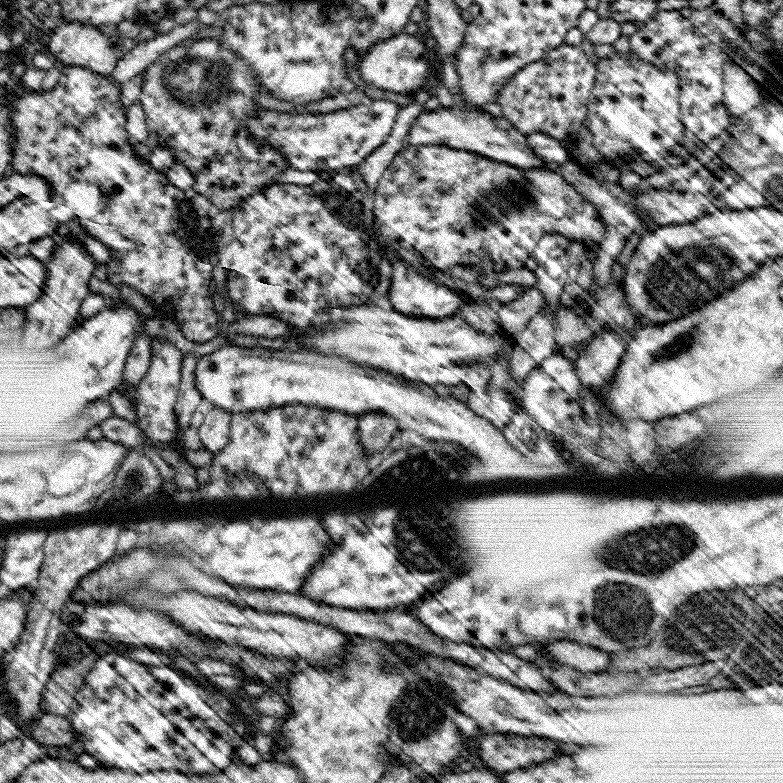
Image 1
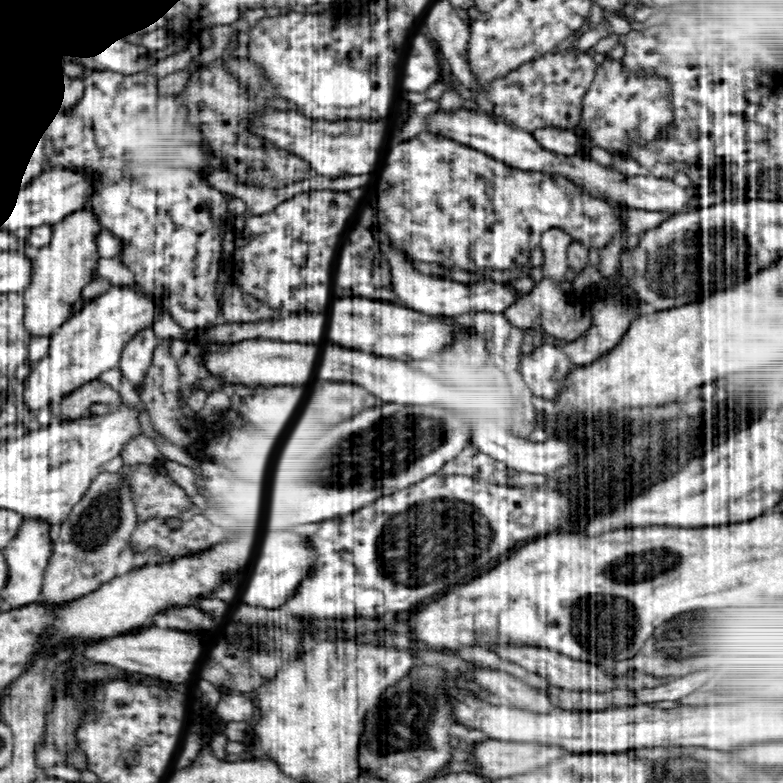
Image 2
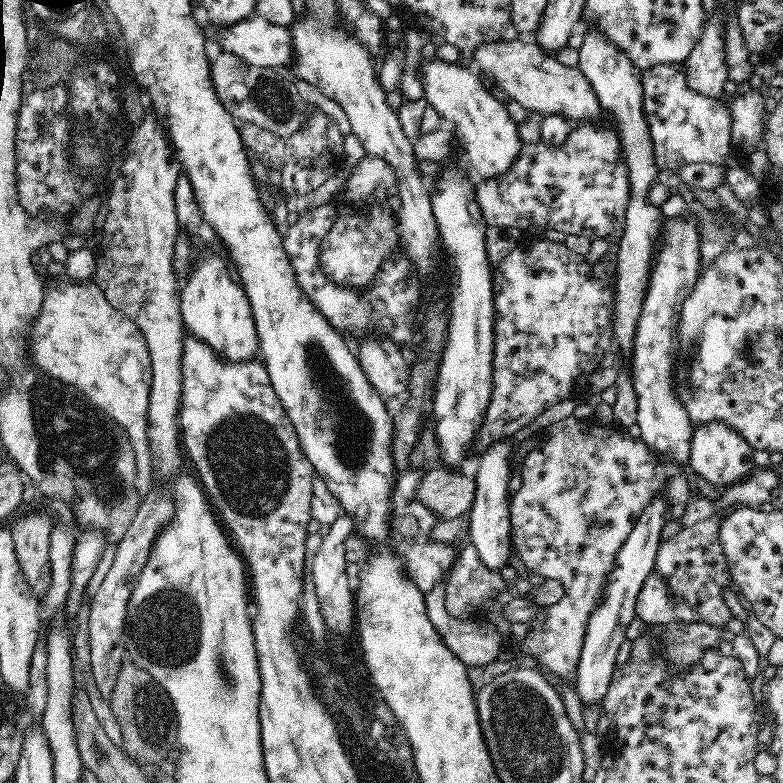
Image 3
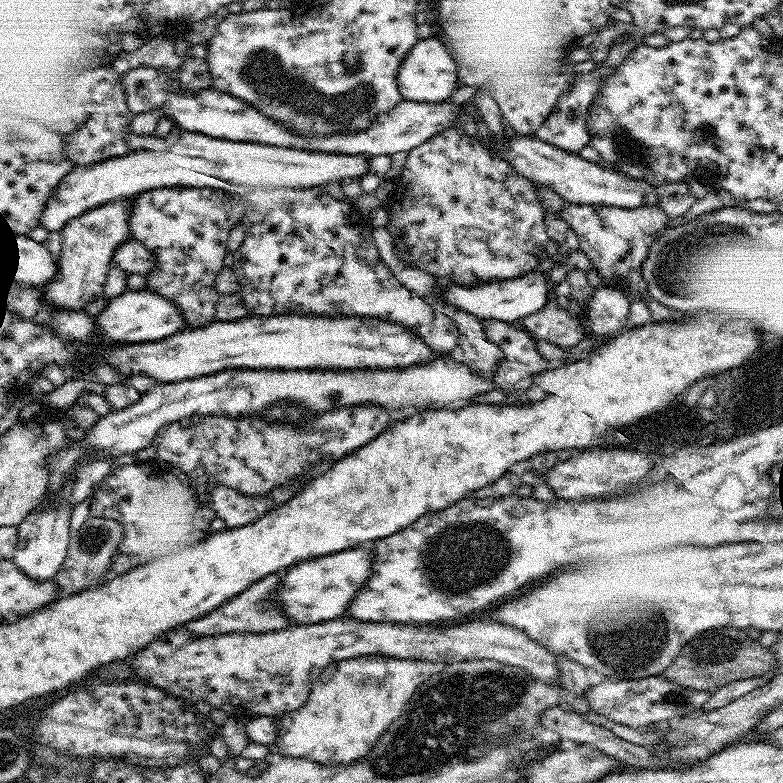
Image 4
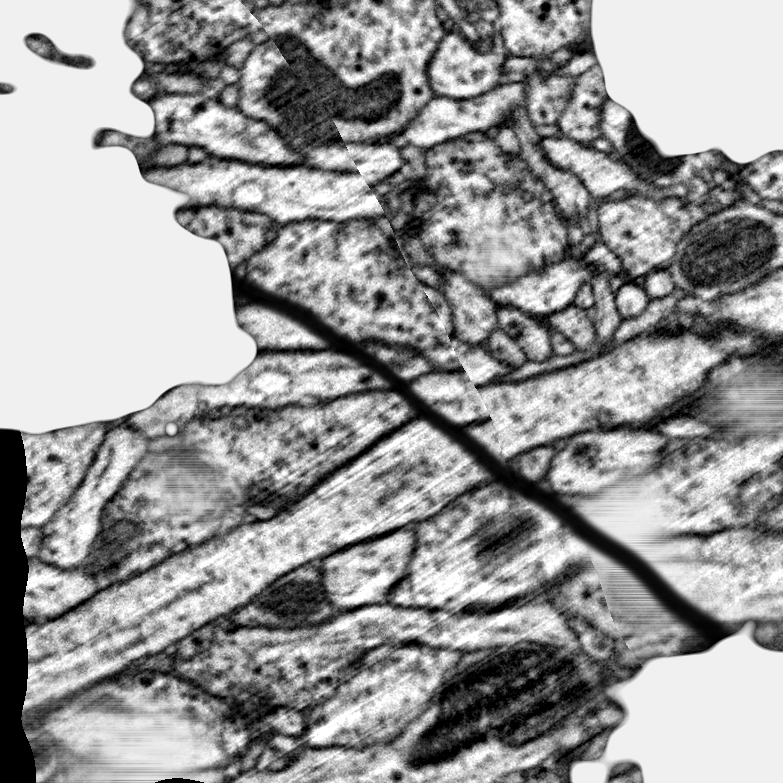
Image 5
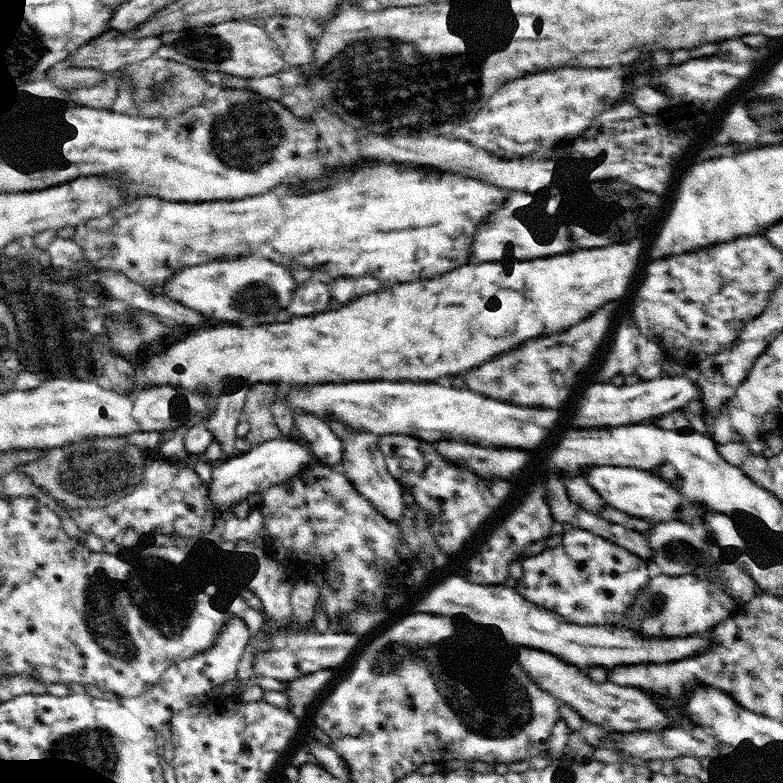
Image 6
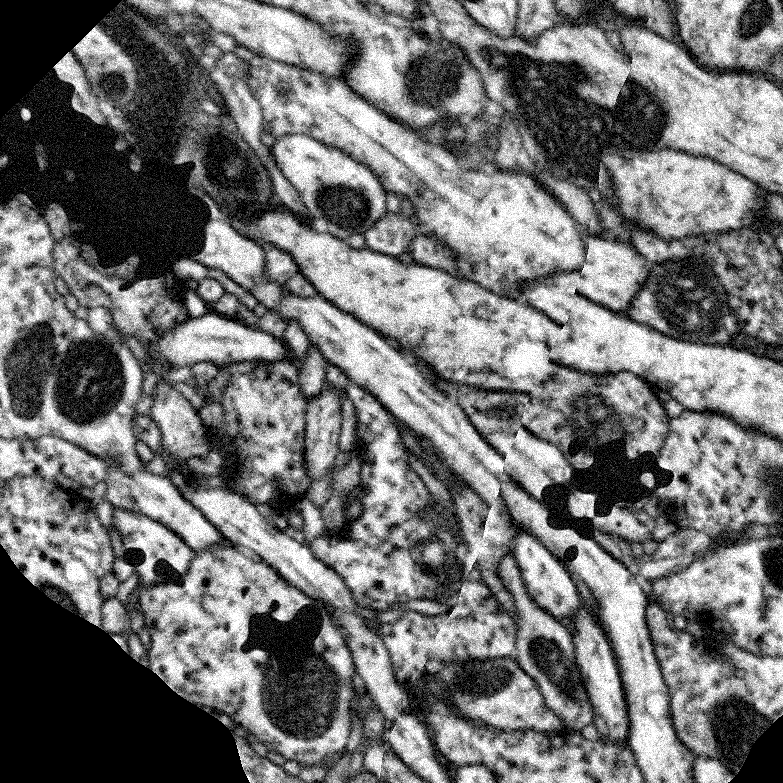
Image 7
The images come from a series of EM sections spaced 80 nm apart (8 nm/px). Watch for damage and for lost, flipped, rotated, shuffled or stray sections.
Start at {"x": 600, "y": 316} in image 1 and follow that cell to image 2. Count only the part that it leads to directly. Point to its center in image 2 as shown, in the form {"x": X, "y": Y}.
{"x": 547, "y": 307}

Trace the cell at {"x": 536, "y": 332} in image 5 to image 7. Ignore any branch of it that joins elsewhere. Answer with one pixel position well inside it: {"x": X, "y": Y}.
{"x": 311, "y": 375}

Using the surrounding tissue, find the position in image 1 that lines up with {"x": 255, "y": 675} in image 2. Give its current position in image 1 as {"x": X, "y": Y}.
{"x": 283, "y": 672}

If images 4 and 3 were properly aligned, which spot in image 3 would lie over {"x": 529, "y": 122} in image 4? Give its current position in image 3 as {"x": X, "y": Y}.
{"x": 665, "y": 563}

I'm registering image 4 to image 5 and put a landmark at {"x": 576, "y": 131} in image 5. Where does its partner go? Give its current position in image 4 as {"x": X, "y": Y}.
{"x": 556, "y": 140}

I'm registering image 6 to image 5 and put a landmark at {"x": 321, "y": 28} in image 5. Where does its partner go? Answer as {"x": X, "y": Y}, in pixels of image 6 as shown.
{"x": 446, "y": 738}

